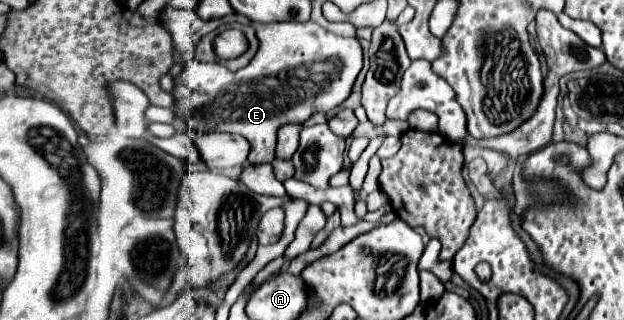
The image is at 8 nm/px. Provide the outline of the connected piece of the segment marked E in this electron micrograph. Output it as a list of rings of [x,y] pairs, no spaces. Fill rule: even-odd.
[[[251,23],[259,37],[259,51],[251,59],[251,63],[239,71],[229,71],[219,63],[187,63],[183,73],[175,79],[173,97],[175,97],[175,119],[181,123],[181,131],[185,133],[239,133],[251,143],[249,163],[271,163],[275,159],[275,137],[277,129],[285,123],[307,121],[315,111],[331,113],[337,105],[341,105],[355,83],[363,67],[361,45],[357,39],[339,37],[335,33],[325,31],[317,23]]]

